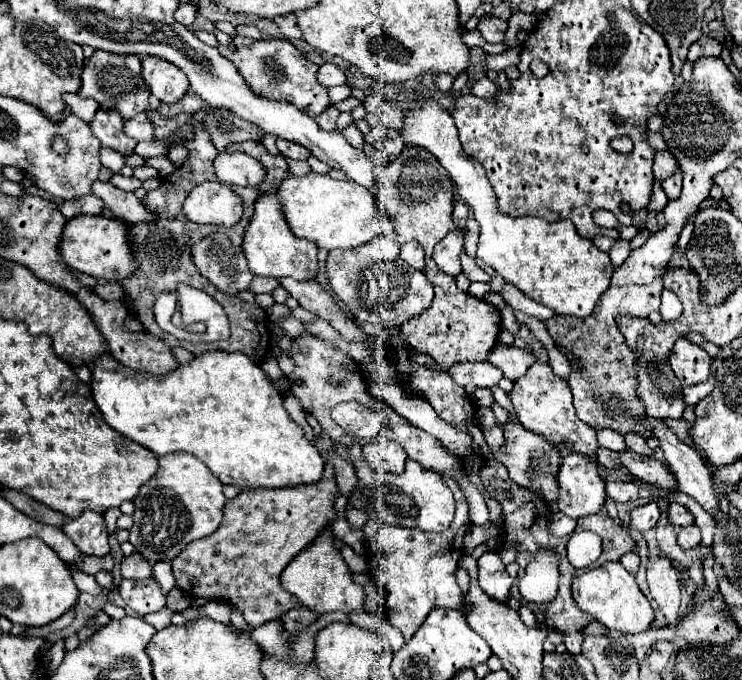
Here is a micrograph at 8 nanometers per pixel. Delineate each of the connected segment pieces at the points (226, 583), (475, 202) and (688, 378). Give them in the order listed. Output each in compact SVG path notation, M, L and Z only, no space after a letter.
M328 463L324 467L322 479L308 485L282 487L282 489L242 489L234 499L228 499L224 505L224 519L220 527L198 541L186 545L170 563L176 579L176 587L180 591L188 591L192 597L202 597L208 601L226 601L230 607L242 611L242 617L248 623L248 629L258 627L270 619L280 619L282 613L300 607L298 599L290 595L280 585L282 569L296 557L314 537L334 521L334 495L336 495L334 469Z
M422 101L418 107L410 107L404 111L402 117L402 133L400 137L410 145L420 145L436 155L440 165L450 173L450 179L456 183L456 189L464 203L468 203L474 209L474 217L480 225L480 241L478 241L478 257L484 259L486 265L490 265L504 281L518 287L526 297L534 299L536 303L542 303L550 307L558 315L572 315L572 317L588 317L604 291L610 287L610 277L614 273L614 267L610 263L608 253L602 253L596 249L596 245L590 239L584 239L578 235L576 227L570 221L546 221L540 217L506 217L498 213L494 203L494 191L486 179L486 173L482 171L482 165L474 159L470 159L460 145L458 129L454 125L452 115L438 103L438 101Z
M682 337L672 349L670 365L676 377L680 379L682 387L690 387L708 379L712 359L700 345Z

